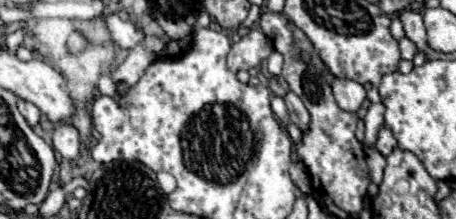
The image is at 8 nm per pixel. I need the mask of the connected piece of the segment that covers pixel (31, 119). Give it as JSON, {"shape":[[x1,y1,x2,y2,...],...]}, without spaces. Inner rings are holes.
{"shape":[[18,100,18,110,20,110,20,114,26,118,26,122,30,126,36,126,40,122,40,110,34,104,30,104,26,100]]}

